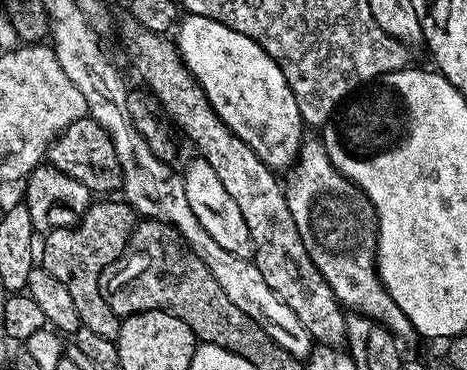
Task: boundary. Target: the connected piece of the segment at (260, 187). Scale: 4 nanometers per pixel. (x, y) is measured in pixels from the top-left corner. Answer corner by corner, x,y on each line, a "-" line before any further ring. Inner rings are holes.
131,17
125,18
121,27
119,24
118,33
119,29
121,37
128,42
129,57
136,62
137,69
144,74
145,81
168,110
169,117
200,150
197,151
199,158
205,159
210,169
218,173
218,181
222,181
226,193
234,197
246,221
246,229
250,229
252,254
267,285
294,311
317,344
339,348
347,333
345,308
334,297
330,285
326,285
326,277
318,273
318,265
310,261
302,237
298,237
298,225
294,225
294,217
290,217
288,197
281,180
280,183
276,180
277,172
267,167
258,153
254,153
254,149
250,149
250,145
246,145
246,141
242,141
221,121
218,113
214,113
206,93
188,71
180,50
167,34
148,31

